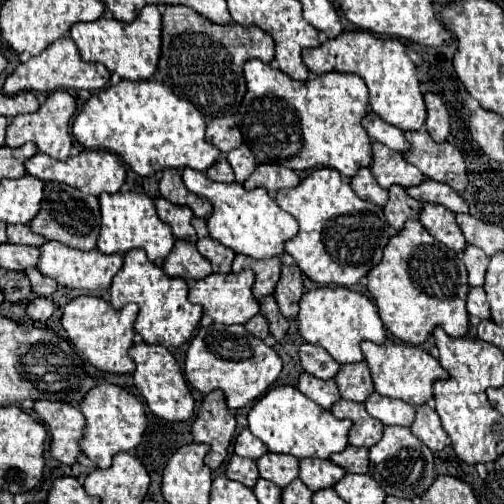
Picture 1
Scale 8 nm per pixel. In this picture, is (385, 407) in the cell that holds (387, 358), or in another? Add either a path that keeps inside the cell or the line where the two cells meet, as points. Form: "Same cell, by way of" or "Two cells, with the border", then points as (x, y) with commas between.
Two cells, with the border (376, 391), (381, 396), (407, 402), (407, 404), (412, 404), (416, 407)

